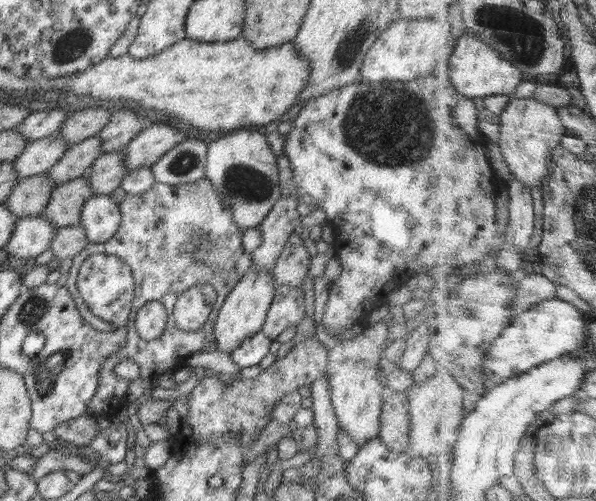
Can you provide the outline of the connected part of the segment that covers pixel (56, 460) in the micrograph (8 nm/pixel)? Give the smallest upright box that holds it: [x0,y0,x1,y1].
[27,449,96,483]

